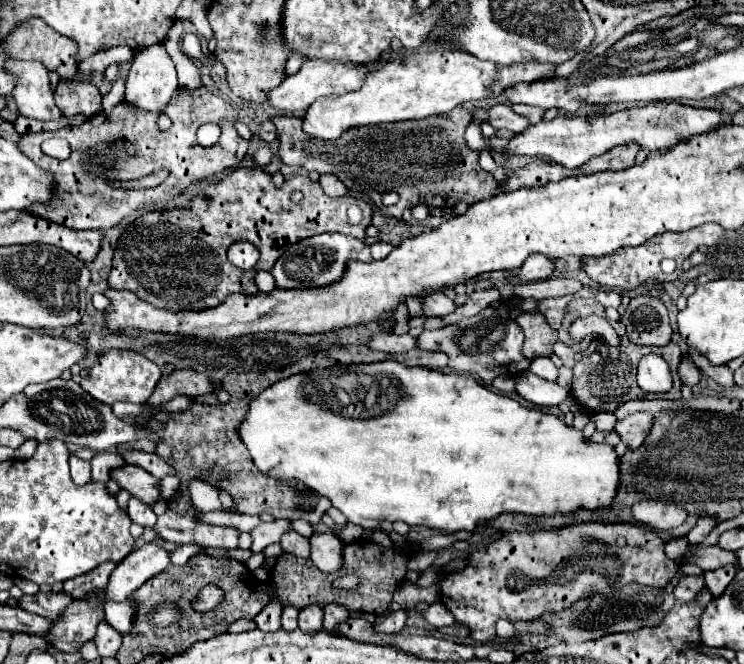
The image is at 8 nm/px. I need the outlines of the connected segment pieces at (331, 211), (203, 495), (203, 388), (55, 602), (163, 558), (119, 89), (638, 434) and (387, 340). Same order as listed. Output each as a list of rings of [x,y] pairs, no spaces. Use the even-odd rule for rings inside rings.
[[[236,168],[224,178],[206,184],[206,196],[194,196],[194,200],[188,206],[182,208],[172,208],[172,210],[160,210],[160,212],[148,212],[136,218],[128,228],[122,232],[114,258],[112,258],[112,272],[108,278],[108,284],[116,290],[130,290],[138,294],[138,298],[150,302],[156,308],[164,310],[204,310],[204,308],[214,308],[218,306],[226,296],[230,294],[246,294],[254,296],[258,294],[258,288],[254,284],[254,276],[260,270],[270,272],[274,262],[280,258],[280,254],[294,242],[322,234],[322,232],[342,232],[348,236],[354,236],[358,240],[364,240],[364,228],[370,226],[372,222],[372,206],[364,200],[354,200],[352,196],[342,196],[342,198],[330,198],[324,194],[318,182],[312,182],[308,176],[294,176],[284,180],[282,188],[274,188],[272,176],[264,172],[262,168]],[[292,190],[302,190],[304,200],[300,204],[290,202],[290,192]],[[358,202],[362,208],[362,222],[360,224],[350,224],[348,220],[348,206]],[[246,240],[254,244],[260,252],[260,258],[252,270],[242,270],[236,268],[228,262],[226,250],[234,244]]]
[[[190,482],[190,496],[194,506],[200,512],[210,512],[210,510],[220,510],[220,500],[218,500],[218,490],[208,486],[206,482]]]
[[[176,370],[170,376],[160,378],[158,386],[154,388],[152,396],[148,398],[148,404],[164,404],[178,394],[202,396],[208,392],[210,392],[210,378],[208,376],[194,372],[194,370]]]
[[[38,592],[34,596],[22,596],[18,600],[18,606],[22,610],[44,616],[48,620],[56,620],[68,604],[70,604],[70,596],[66,592]]]
[[[148,542],[136,550],[132,550],[110,574],[110,582],[106,588],[106,598],[124,600],[138,586],[142,586],[154,574],[160,574],[170,564],[168,552],[154,542]]]
[[[118,76],[112,90],[102,98],[102,107],[105,113],[109,113],[118,102],[124,100],[124,86],[126,86],[124,82],[126,82],[126,76]]]
[[[634,412],[634,414],[618,420],[616,426],[614,426],[614,430],[620,434],[620,438],[622,438],[630,448],[638,448],[638,446],[644,442],[646,434],[650,432],[652,420],[654,420],[652,414]]]
[[[378,332],[368,340],[366,346],[370,350],[382,350],[382,352],[408,352],[416,348],[416,338],[412,338],[410,334],[396,336],[392,332]]]

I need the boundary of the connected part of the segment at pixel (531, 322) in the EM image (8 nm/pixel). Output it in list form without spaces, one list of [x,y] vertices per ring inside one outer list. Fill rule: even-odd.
[[[528,312],[528,314],[518,314],[516,322],[524,330],[524,346],[522,354],[528,360],[540,358],[540,356],[552,356],[552,346],[558,340],[558,332],[548,326],[546,318],[538,312]]]

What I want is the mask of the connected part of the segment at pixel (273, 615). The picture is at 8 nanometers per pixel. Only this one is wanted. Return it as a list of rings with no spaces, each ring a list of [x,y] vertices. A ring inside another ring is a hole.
[[[272,598],[270,606],[264,606],[262,612],[254,618],[254,622],[262,632],[276,632],[280,630],[280,614],[282,614],[282,604],[278,598]]]

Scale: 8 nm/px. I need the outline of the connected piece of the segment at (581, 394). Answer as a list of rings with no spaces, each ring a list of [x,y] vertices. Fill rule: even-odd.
[[[616,322],[616,332],[620,336],[620,346],[618,348],[608,348],[608,356],[600,356],[598,352],[596,354],[590,354],[588,358],[584,358],[582,362],[576,362],[574,366],[574,384],[572,384],[572,398],[586,410],[590,412],[614,412],[618,406],[622,406],[624,402],[630,402],[630,400],[652,400],[652,398],[666,398],[666,400],[678,400],[680,398],[680,388],[682,388],[682,380],[676,372],[678,368],[678,362],[682,358],[682,352],[678,348],[678,344],[670,342],[662,348],[658,346],[638,346],[638,344],[632,344],[624,332],[624,326],[620,322]],[[644,354],[658,354],[662,356],[668,366],[670,366],[670,372],[672,372],[672,390],[670,392],[664,392],[664,394],[652,394],[652,392],[644,392],[638,382],[636,382],[636,368],[638,368],[638,362]]]

